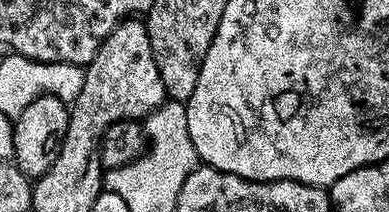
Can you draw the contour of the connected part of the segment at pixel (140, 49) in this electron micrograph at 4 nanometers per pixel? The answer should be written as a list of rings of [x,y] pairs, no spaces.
[[[135,17],[123,20],[105,39],[93,61],[84,70],[81,92],[69,107],[69,129],[66,130],[65,141],[62,142],[58,157],[63,159],[61,155],[99,155],[100,139],[109,129],[109,125],[119,120],[145,119],[166,102],[166,99],[167,94],[153,57],[146,24]]]

